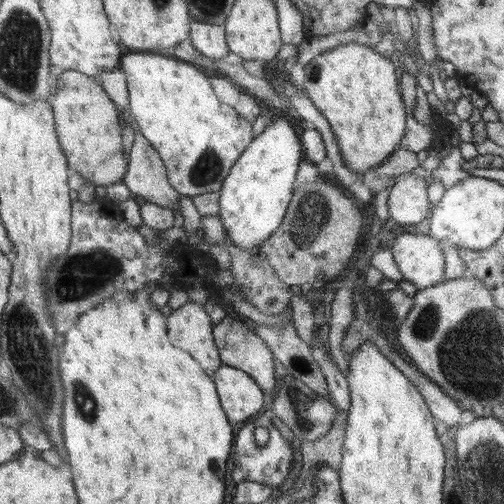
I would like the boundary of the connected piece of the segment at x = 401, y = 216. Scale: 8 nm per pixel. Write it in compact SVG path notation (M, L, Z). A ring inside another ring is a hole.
M404 173L395 177L388 197L388 212L398 224L418 224L430 214L427 184L415 173Z

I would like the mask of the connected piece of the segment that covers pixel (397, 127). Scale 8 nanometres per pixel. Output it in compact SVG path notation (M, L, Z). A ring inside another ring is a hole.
M350 43L320 54L304 66L304 72L305 93L330 124L345 165L352 172L363 174L385 162L399 146L406 129L405 104L399 93L401 86L390 59L380 56L375 48L366 47L366 44Z

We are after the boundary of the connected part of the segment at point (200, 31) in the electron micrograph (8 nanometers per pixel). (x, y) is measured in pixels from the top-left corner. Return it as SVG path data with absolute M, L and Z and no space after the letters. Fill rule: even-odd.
M196 19L190 21L190 40L196 51L205 57L220 61L228 55L224 25L200 23Z

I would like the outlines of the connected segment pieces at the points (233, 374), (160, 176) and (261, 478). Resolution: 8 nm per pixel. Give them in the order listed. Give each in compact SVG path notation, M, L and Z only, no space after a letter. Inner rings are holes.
M222 363L212 375L231 425L244 422L264 408L264 392L247 373Z
M132 121L134 136L131 153L123 183L132 194L142 196L152 204L170 210L180 210L179 192L169 183L167 170L158 151L148 144L138 126Z
M265 415L256 418L254 422L246 423L246 425L238 430L236 442L234 442L234 470L232 470L232 479L235 484L252 481L275 489L288 478L292 463L294 463L292 442L286 441L280 435L280 431L276 429L274 423ZM258 426L266 427L269 430L269 439L266 445L262 447L258 447L254 442L254 429L258 428Z

